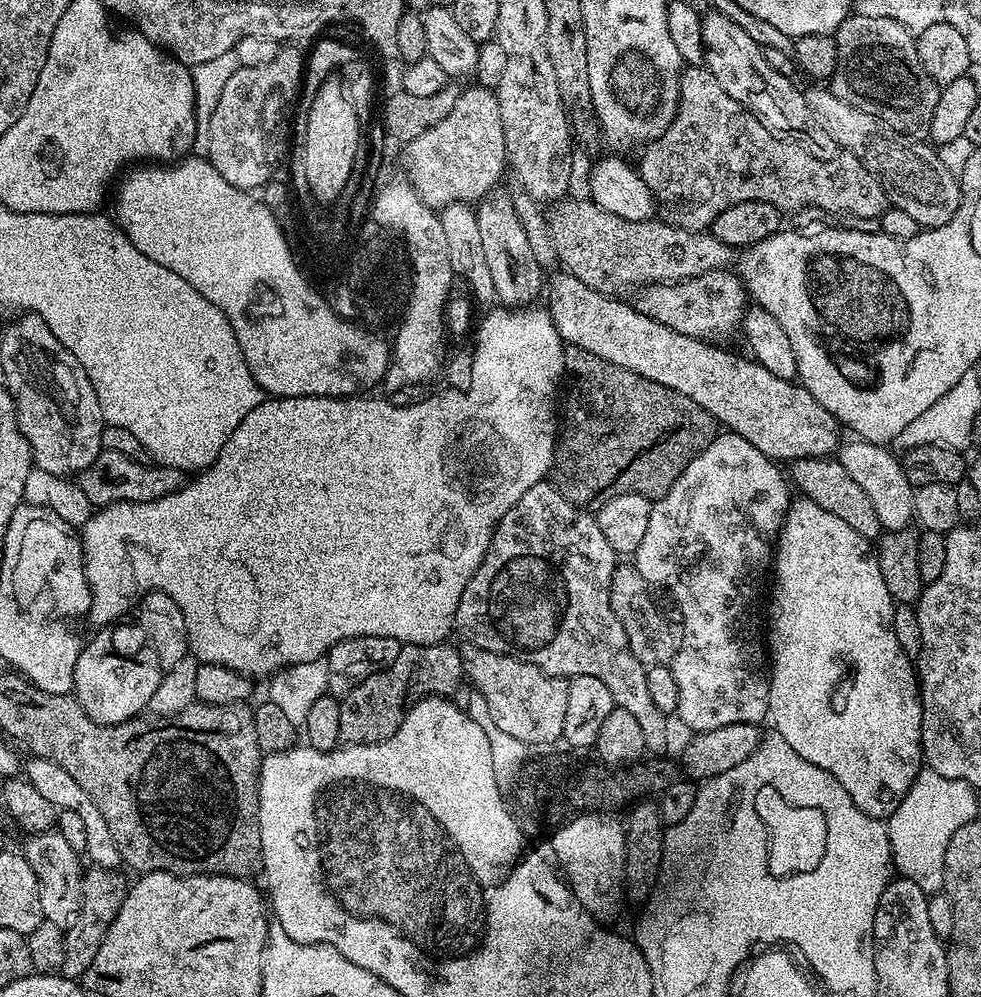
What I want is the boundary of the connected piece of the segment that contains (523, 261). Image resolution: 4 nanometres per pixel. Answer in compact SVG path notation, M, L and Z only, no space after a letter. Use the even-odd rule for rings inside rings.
M493 190L475 205L476 216L478 220L480 241L483 241L483 253L487 261L487 268L490 269L491 277L494 280L494 290L496 291L496 300L501 305L509 308L523 308L531 305L532 300L540 292L540 287L545 287L546 272L540 268L538 261L534 258L533 251L530 250L529 239L522 228L521 219L514 210L514 202L507 191Z

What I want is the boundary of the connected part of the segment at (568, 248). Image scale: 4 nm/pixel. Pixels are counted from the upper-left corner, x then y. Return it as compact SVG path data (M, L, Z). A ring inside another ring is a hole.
M564 198L547 213L550 238L553 240L554 250L562 265L563 271L569 272L578 282L586 282L594 290L607 296L619 297L620 292L639 290L649 284L675 284L677 280L689 280L698 274L706 274L717 270L724 270L734 260L734 249L729 244L718 242L711 231L691 232L675 228L659 218L630 222L626 218L618 218L618 214L610 214L610 210L602 210L602 206L593 204L591 199L570 200Z

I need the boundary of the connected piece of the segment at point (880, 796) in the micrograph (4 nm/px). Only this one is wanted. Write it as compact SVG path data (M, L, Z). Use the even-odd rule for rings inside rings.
M805 498L791 501L788 515L780 527L774 552L774 580L776 589L772 592L772 629L767 629L766 640L770 645L770 679L768 681L768 714L772 720L775 735L786 738L798 755L806 758L814 766L818 766L825 774L834 777L842 790L850 794L854 806L867 816L888 818L896 807L906 798L907 791L922 769L922 702L918 672L913 661L898 646L898 638L894 638L894 601L890 590L886 590L886 582L882 582L882 570L877 553L869 541L854 530L854 526L846 526L842 518L830 514L830 510L822 510L814 502Z

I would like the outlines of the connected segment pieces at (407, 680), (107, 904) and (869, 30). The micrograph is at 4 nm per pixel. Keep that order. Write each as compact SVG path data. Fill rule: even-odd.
M441 642L438 644L401 644L398 650L398 658L386 666L386 670L378 670L370 674L354 690L350 690L340 700L342 710L340 739L345 745L349 744L377 744L386 738L393 736L402 726L408 709L417 700L425 696L443 696L445 698L455 697L455 692L460 688L460 680L465 679L464 657L459 651L451 648L451 643Z
M89 867L82 876L82 894L84 901L80 916L66 929L66 962L62 962L59 975L69 978L83 977L84 971L94 962L94 954L98 954L98 946L102 946L102 938L106 938L106 930L110 930L110 922L122 910L122 902L130 887L130 880L123 876L123 871L115 868Z
M849 14L834 34L838 46L838 66L830 87L842 102L874 114L883 127L909 138L928 136L934 119L934 106L938 106L941 85L926 74L918 58L916 36L894 18L874 18Z

